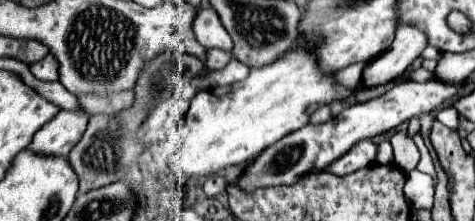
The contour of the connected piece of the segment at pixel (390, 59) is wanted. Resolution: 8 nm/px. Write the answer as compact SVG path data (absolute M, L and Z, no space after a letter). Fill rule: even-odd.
M402 25L396 29L394 43L388 51L372 59L362 71L362 85L364 87L378 87L392 83L398 79L416 57L420 57L422 49L426 47L426 35L410 25Z

